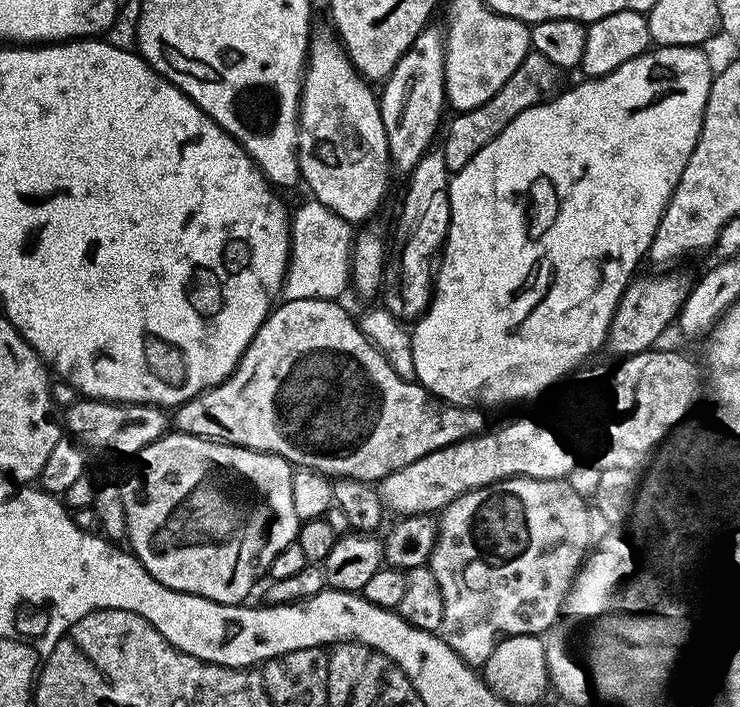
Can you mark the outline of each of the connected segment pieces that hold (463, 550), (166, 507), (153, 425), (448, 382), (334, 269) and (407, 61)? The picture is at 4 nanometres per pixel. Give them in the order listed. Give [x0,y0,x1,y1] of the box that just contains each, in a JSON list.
[[430,478,594,669],[123,434,302,606],[66,398,169,460],[410,47,713,410],[283,200,355,301],[379,26,448,174]]

